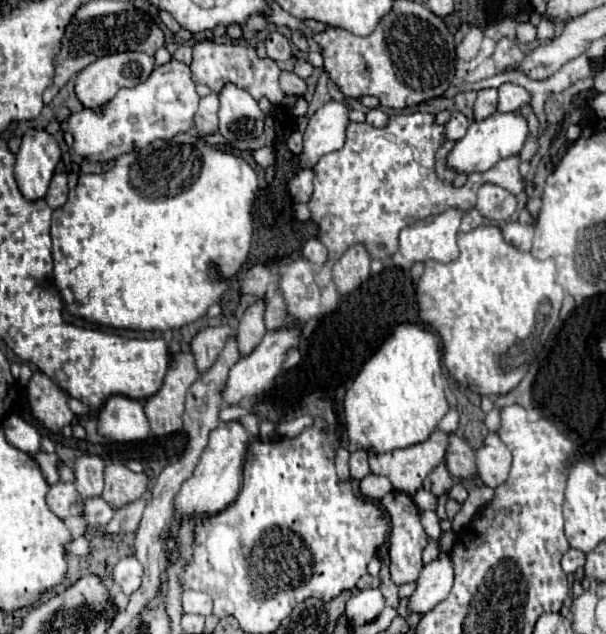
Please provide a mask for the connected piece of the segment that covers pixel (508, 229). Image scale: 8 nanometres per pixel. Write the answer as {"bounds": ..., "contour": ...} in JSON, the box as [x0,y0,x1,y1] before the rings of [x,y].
{"bounds":[502,222,534,250],"contour":[[[506,222],[502,226],[504,238],[514,244],[518,250],[530,250],[532,246],[532,236],[534,236],[534,226],[530,224],[520,224],[520,222]]]}

